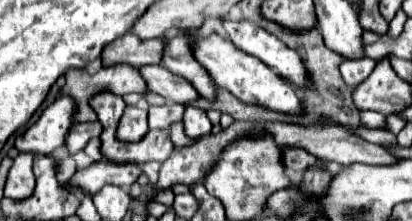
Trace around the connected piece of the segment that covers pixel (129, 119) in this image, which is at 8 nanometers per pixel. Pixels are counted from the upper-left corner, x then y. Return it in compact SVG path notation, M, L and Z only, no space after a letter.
M128 106L124 110L124 116L120 118L118 130L116 130L116 138L122 142L138 142L140 138L144 138L144 134L148 132L148 120L146 120L146 112L134 106Z

